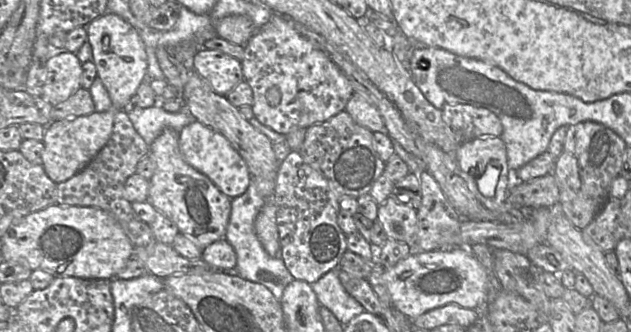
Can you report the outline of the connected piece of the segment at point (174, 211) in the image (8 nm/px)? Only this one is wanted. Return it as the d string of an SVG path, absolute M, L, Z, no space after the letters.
M165 129L149 146L149 153L154 158L154 173L149 180L148 201L174 222L181 234L187 236L197 246L205 248L211 243L225 238L231 212L231 198L222 193L206 175L190 166L183 159L178 142L179 132Z

